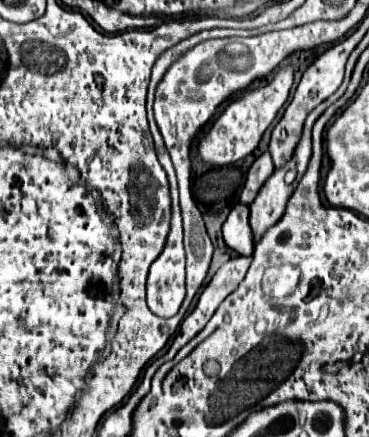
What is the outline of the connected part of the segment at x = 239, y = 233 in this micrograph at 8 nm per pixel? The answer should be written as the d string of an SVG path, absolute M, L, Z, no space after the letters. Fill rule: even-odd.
M237 203L223 223L223 239L229 249L239 255L253 253L253 235L249 227L249 207Z

